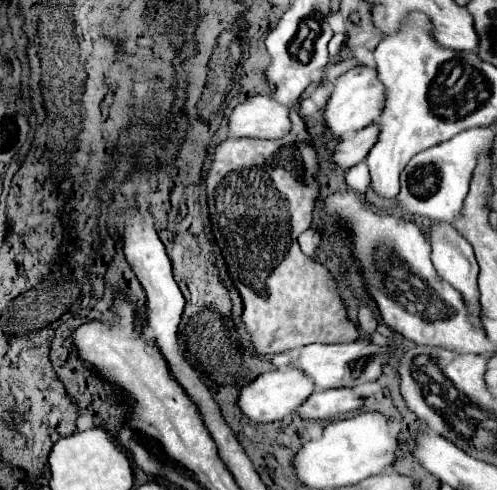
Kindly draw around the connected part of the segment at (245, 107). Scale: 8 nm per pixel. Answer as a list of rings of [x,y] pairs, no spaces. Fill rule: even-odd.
[[[253,96],[235,106],[229,116],[229,136],[247,138],[283,138],[291,130],[289,108],[269,96]]]

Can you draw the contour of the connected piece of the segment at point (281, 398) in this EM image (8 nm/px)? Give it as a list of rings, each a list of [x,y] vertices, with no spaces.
[[[285,368],[261,374],[255,382],[247,384],[239,392],[239,408],[253,422],[275,422],[297,412],[297,408],[315,392],[315,382],[299,368]]]

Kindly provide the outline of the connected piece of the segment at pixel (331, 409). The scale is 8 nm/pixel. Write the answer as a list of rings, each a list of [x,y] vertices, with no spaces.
[[[353,388],[323,390],[323,392],[315,392],[315,396],[311,396],[307,404],[303,404],[303,408],[299,408],[299,416],[311,420],[337,418],[363,408],[363,402],[365,398],[357,394]]]

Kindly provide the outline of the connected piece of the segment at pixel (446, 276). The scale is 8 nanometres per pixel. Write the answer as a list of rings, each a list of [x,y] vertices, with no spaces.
[[[435,222],[429,226],[429,242],[433,248],[431,260],[433,260],[439,276],[443,280],[447,280],[453,288],[459,288],[459,292],[463,292],[463,296],[467,296],[467,304],[471,304],[471,308],[475,308],[479,312],[479,308],[481,308],[479,306],[479,288],[477,288],[479,264],[475,260],[473,246],[467,242],[467,238],[463,234],[455,232],[455,228],[447,222]]]

